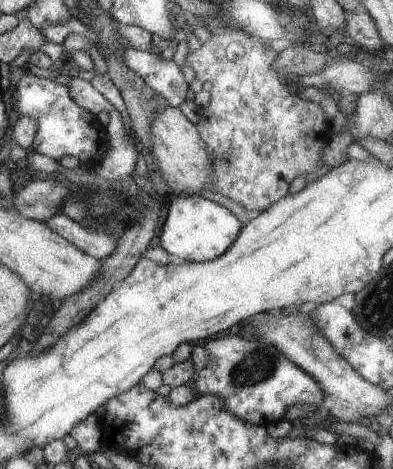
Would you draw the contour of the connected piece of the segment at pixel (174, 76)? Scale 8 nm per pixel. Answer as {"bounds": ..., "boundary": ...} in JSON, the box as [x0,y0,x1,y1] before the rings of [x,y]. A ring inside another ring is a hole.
{"bounds":[121,48,189,108],"boundary":[[[134,48],[125,49],[121,59],[126,67],[135,71],[158,95],[164,97],[168,106],[178,108],[186,101],[189,86],[174,60],[165,60],[150,50]]]}

